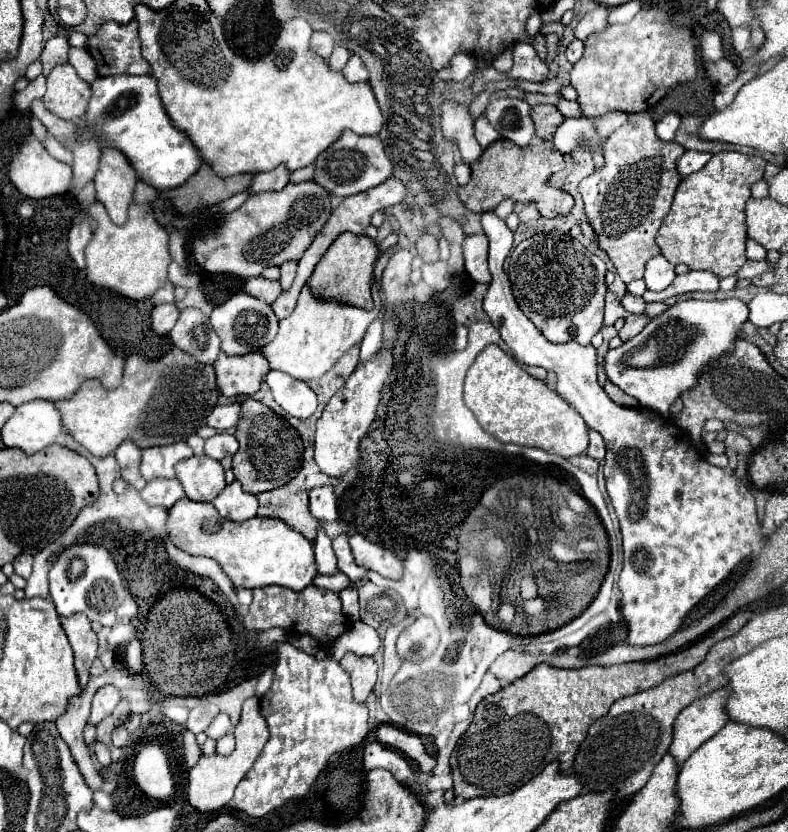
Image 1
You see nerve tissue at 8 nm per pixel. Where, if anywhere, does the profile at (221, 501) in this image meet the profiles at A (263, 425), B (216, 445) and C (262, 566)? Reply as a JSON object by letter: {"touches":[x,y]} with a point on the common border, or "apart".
{"A":{"touches":[243,489]},"B":"apart","C":{"touches":[230,518]}}

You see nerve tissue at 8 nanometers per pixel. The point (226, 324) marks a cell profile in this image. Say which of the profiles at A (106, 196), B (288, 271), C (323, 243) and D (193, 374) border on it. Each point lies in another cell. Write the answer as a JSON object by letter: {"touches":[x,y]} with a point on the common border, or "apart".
{"A":"apart","B":"apart","C":{"touches":[274,313]},"D":"apart"}

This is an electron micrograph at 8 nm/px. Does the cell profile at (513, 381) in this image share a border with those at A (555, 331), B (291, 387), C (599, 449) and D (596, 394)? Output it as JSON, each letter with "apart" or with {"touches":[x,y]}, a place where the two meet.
{"A":"apart","B":"apart","C":{"touches":[588,440]},"D":{"touches":[571,408]}}

